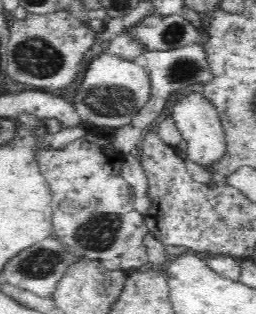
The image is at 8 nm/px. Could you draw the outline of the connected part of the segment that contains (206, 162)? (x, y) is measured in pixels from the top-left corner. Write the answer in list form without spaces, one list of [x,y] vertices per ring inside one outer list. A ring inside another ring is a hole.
[[[194,91],[181,100],[178,100],[170,114],[186,142],[184,158],[188,158],[194,164],[200,164],[205,169],[210,169],[214,162],[218,162],[225,155],[225,134],[219,126],[219,118],[215,108],[201,98],[199,92]]]

